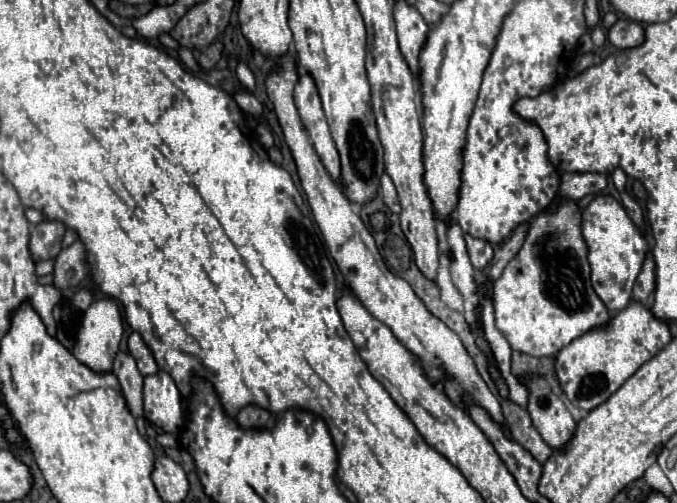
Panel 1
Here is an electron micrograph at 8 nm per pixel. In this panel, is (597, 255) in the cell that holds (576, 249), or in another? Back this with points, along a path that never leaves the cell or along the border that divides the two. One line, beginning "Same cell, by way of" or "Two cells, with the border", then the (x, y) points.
Two cells, with the border (581, 209), (581, 229), (584, 242), (586, 242), (588, 247), (588, 262), (591, 268), (590, 280), (594, 292), (602, 300), (608, 312), (612, 314)

